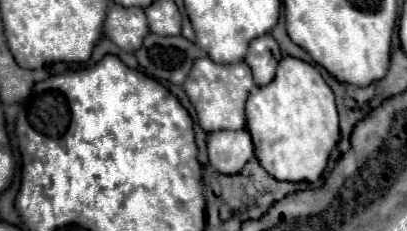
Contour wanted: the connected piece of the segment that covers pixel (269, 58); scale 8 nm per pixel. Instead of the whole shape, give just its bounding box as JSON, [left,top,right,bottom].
[246,35,282,85]

